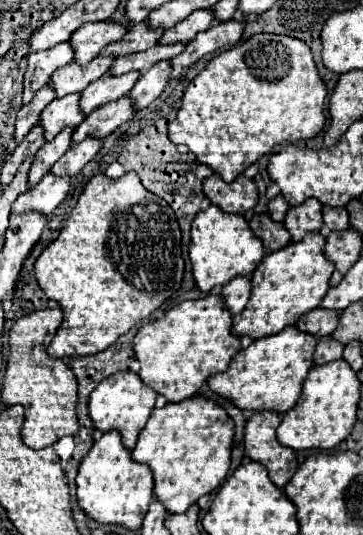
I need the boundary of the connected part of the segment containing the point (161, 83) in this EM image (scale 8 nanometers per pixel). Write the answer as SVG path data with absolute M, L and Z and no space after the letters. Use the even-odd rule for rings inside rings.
M158 61L154 67L150 67L142 77L136 81L136 85L130 91L130 97L136 105L136 109L148 107L168 85L172 75L170 61Z

